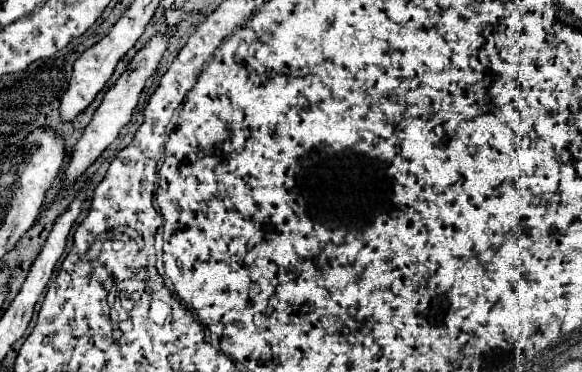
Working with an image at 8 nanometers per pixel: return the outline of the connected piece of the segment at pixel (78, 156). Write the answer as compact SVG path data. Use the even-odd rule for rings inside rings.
M165 29L165 31L157 31L139 51L137 55L131 59L129 67L125 69L125 73L121 73L121 77L115 81L115 85L105 93L103 97L103 103L97 107L95 115L93 115L93 121L87 125L87 129L83 131L83 137L79 139L79 143L75 145L73 149L73 155L71 155L71 161L69 165L65 167L65 179L63 179L63 187L69 187L73 185L73 181L117 139L119 131L129 123L131 119L131 113L139 101L139 95L145 87L145 81L157 71L159 67L159 61L163 57L163 53L169 49L169 37L171 33Z

